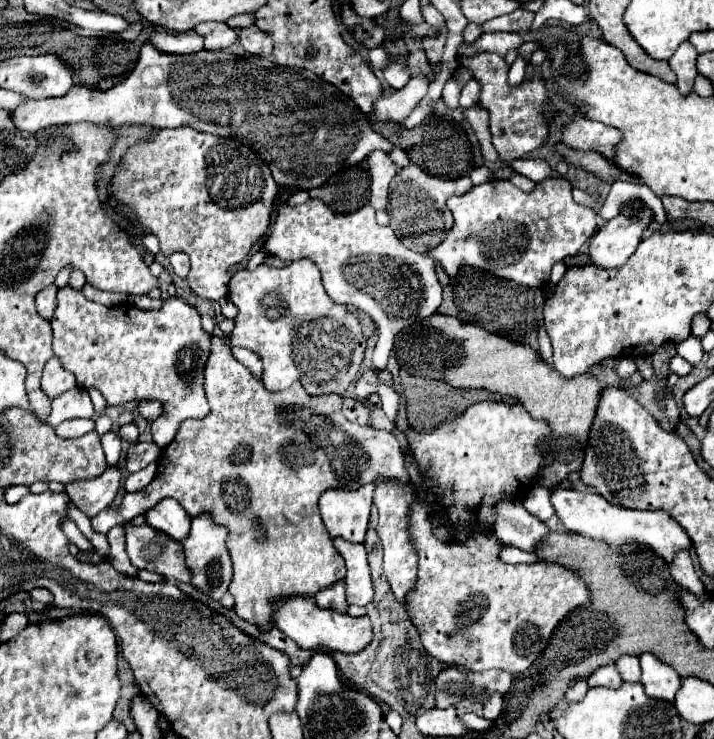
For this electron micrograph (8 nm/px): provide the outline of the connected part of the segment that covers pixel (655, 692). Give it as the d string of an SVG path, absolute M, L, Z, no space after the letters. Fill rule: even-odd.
M642 654L640 656L642 666L642 686L650 698L664 700L668 704L674 704L674 696L682 684L682 678L674 668L662 664L654 654Z

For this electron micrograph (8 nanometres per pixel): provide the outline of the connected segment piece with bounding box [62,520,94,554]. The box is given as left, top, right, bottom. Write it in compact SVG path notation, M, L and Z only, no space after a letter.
M70 520L70 522L64 522L62 526L64 526L66 536L72 540L72 544L76 544L82 552L88 552L88 554L90 554L90 552L94 550L94 548L92 548L92 544L90 544L90 540L88 540L80 530L78 530L78 526L76 526L72 520Z

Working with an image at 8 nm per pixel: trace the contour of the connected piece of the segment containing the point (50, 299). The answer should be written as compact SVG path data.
M50 284L48 288L44 288L38 296L36 296L36 308L38 308L38 314L46 320L50 320L50 316L54 314L54 308L56 308L56 292L58 288L54 284Z

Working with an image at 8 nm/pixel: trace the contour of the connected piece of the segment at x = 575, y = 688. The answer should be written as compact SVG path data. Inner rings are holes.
M586 680L574 682L574 684L568 688L568 692L566 692L566 700L568 700L568 702L578 702L578 700L582 700L582 698L586 696L588 688L590 688L590 686L588 686Z

